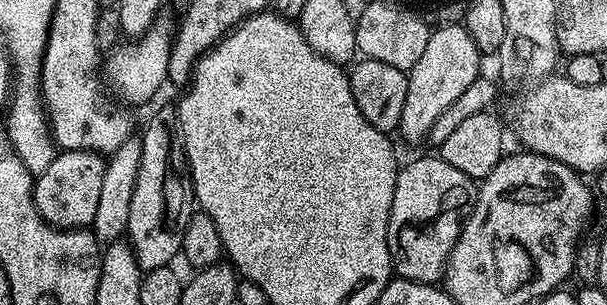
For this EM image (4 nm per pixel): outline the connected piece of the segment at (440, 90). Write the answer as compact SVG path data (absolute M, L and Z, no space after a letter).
M464 24L445 25L442 29L434 28L427 39L427 47L423 55L415 63L415 67L407 70L407 99L403 103L403 115L399 126L399 134L405 141L422 141L428 138L432 124L475 79L482 76L481 61L483 55L475 47L475 39L467 35Z

